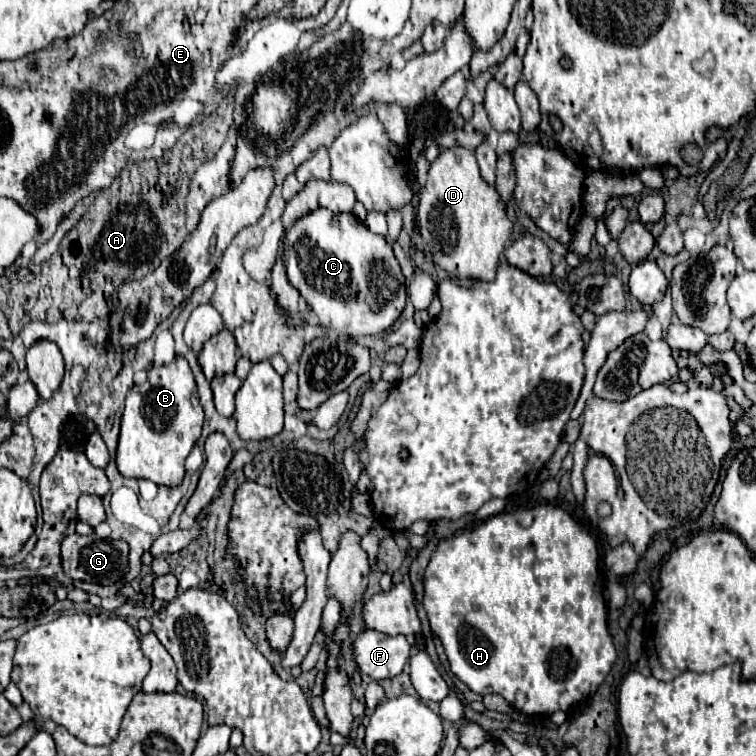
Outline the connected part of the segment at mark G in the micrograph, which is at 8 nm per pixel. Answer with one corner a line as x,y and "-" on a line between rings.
71,534
61,544
61,558
63,558
63,572
73,580
109,586
119,582
129,568
129,544
125,540
103,540
97,534
91,536

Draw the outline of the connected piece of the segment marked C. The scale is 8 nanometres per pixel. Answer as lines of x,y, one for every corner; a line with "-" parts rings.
319,208
289,228
283,246
289,282
319,316
323,328
347,336
369,336
385,332
401,316
405,280
393,250
383,236
371,234
353,214
333,214
327,208

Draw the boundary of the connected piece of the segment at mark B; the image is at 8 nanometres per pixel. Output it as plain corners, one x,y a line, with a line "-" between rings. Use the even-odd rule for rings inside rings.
175,356
171,364
151,366
147,370
147,382
141,386
133,386
127,392
125,412
121,418
121,434
117,448
117,468
127,478
147,478
157,486
179,486
185,476
185,458
195,446
203,426
203,406
197,400
195,378
185,362
185,358

